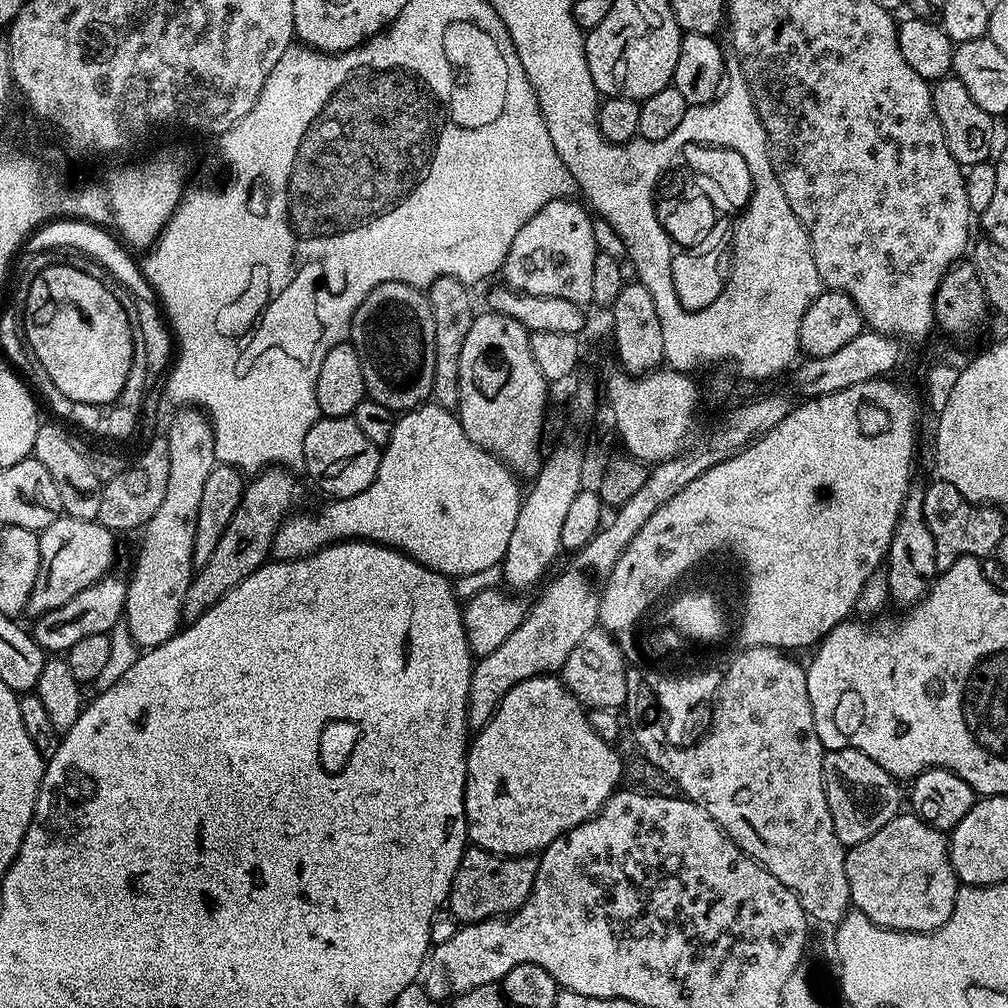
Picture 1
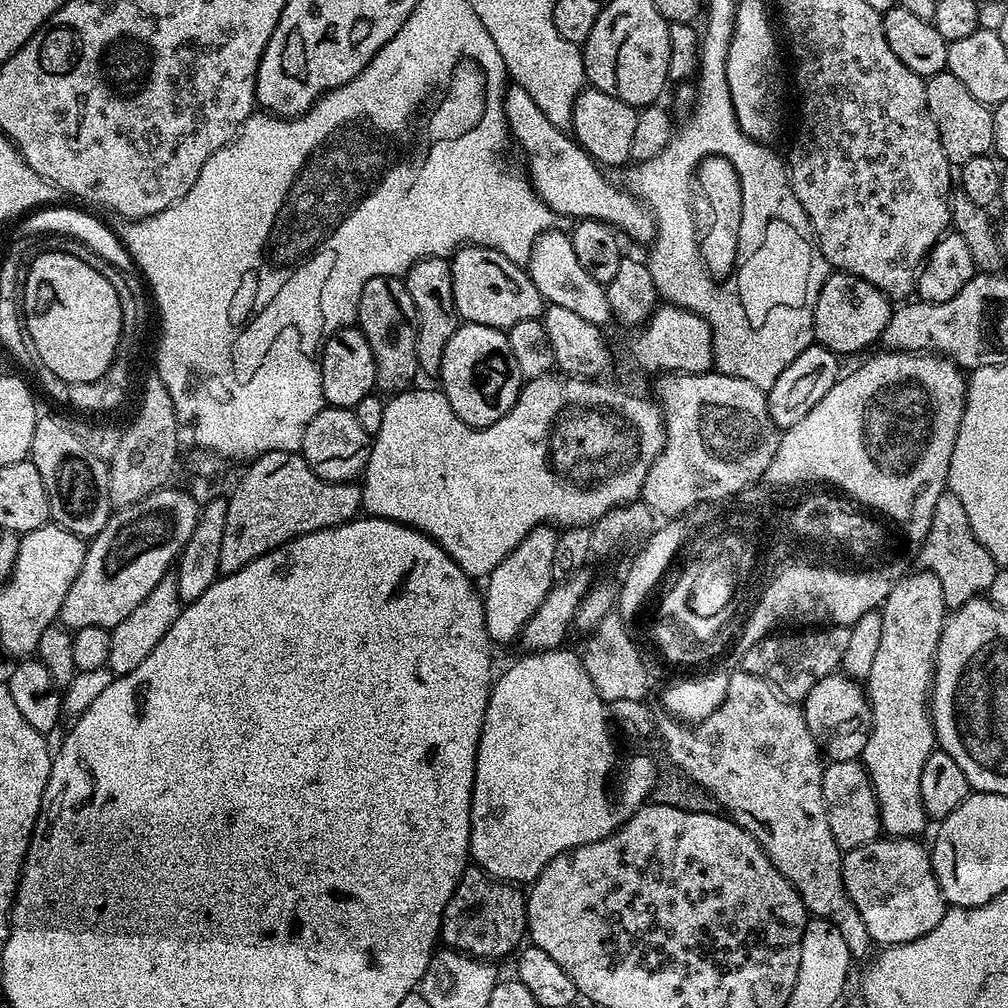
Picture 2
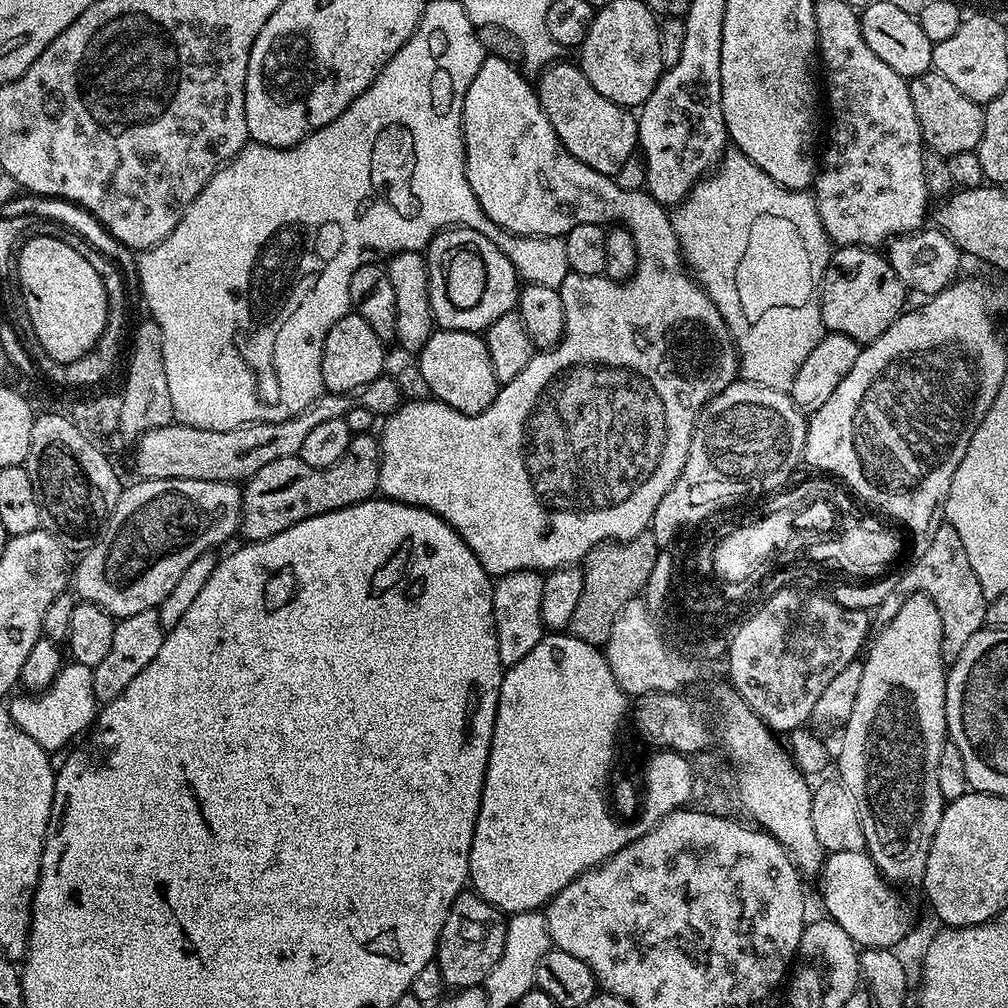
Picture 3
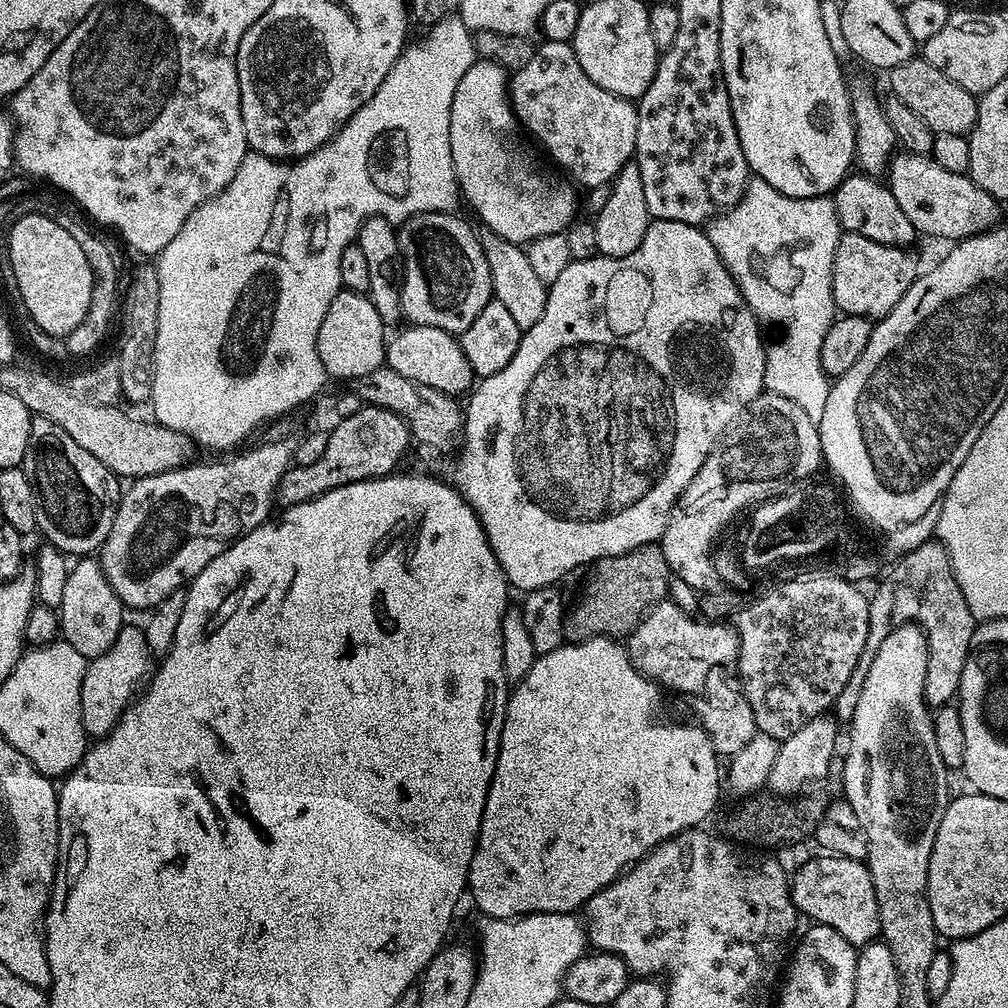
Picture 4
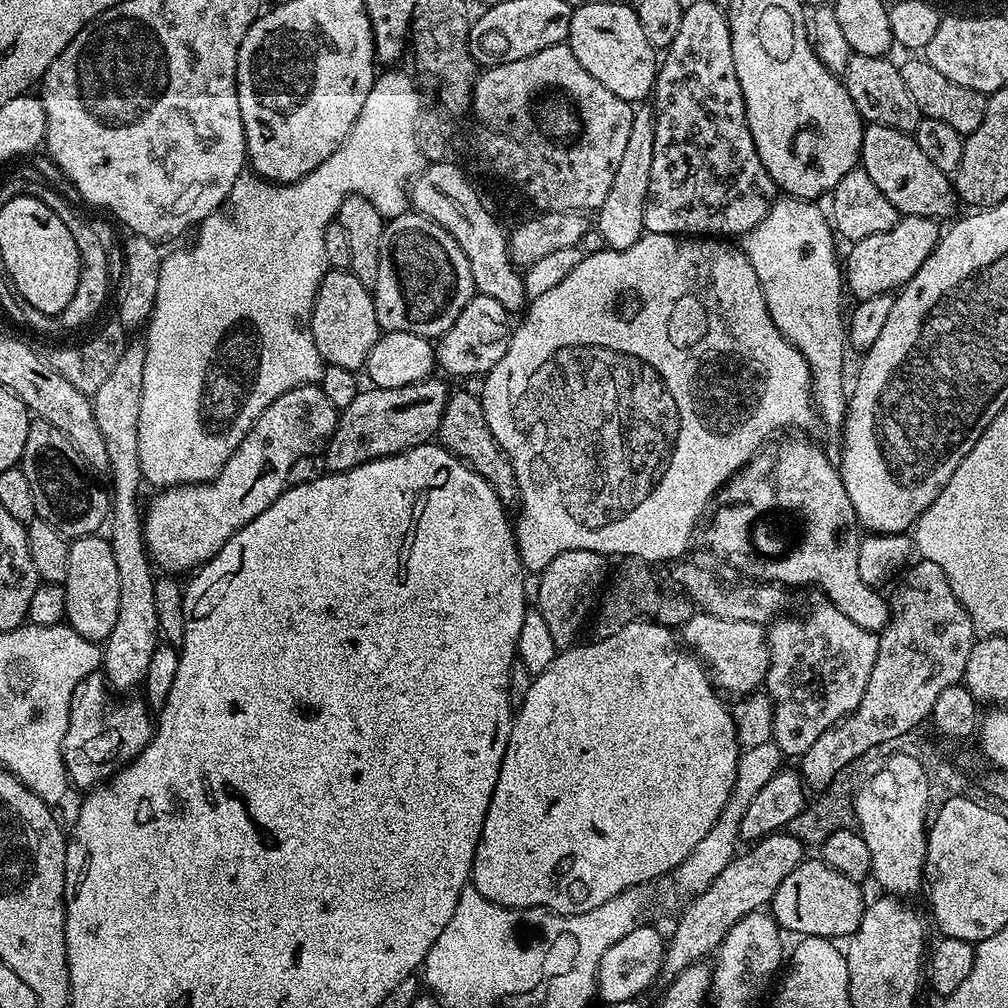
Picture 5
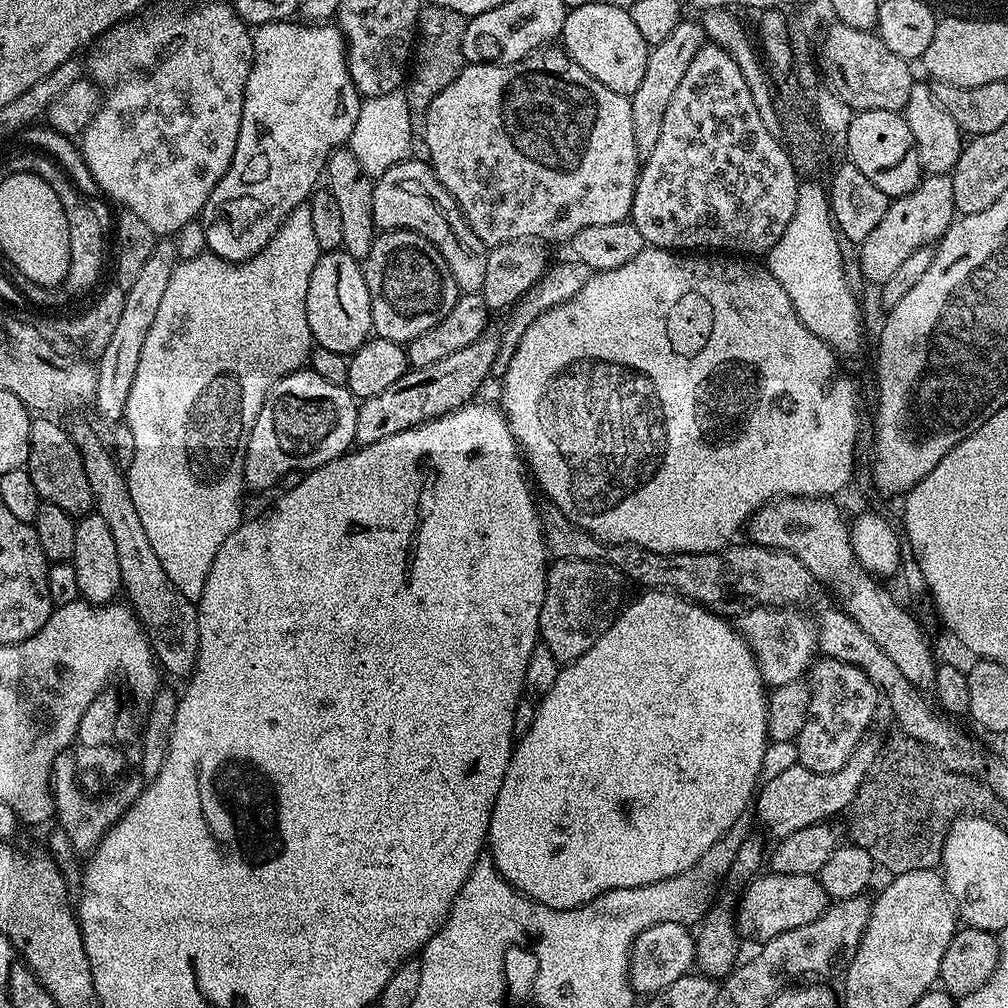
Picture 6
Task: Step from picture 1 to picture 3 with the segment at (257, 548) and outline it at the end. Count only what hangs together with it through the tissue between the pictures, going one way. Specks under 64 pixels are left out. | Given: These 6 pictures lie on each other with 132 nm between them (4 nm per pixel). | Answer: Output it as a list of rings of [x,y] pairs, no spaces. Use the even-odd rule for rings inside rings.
[[[356,434],[344,456],[328,468],[308,466],[299,456],[277,458],[262,466],[243,485],[244,513],[240,532],[248,542],[269,540],[290,526],[311,516],[342,510],[363,500],[373,499],[380,487],[380,442],[372,434]]]

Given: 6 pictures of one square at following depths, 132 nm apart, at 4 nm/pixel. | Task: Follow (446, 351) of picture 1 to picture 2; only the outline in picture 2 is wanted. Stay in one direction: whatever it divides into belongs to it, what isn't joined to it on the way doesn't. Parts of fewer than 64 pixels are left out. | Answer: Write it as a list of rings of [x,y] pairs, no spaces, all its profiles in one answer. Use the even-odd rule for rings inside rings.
[[[427,256],[408,269],[406,283],[410,290],[410,298],[414,298],[414,310],[418,322],[418,362],[420,372],[439,373],[442,366],[442,350],[446,350],[446,342],[454,338],[456,329],[462,321],[456,314],[454,306],[454,282],[452,281],[452,265],[445,257]]]

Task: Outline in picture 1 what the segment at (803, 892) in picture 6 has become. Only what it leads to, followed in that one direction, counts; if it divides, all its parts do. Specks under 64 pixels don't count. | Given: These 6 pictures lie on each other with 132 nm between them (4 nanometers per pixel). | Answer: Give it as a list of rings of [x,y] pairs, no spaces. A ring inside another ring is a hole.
[[[915,814],[904,815],[896,815],[866,842],[845,851],[851,907],[883,928],[932,932],[947,922],[956,905],[958,881],[948,853],[949,837]]]

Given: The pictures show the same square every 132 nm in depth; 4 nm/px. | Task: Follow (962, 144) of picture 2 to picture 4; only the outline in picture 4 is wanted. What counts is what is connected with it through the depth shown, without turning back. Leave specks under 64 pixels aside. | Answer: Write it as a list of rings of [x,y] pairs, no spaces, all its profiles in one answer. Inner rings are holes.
[[[913,58],[891,68],[887,76],[892,87],[891,95],[906,102],[906,106],[910,106],[926,126],[930,126],[932,133],[967,136],[974,130],[974,122],[978,118],[977,97],[970,90],[962,90],[958,82],[950,82],[938,66],[930,66],[930,62],[923,58]]]

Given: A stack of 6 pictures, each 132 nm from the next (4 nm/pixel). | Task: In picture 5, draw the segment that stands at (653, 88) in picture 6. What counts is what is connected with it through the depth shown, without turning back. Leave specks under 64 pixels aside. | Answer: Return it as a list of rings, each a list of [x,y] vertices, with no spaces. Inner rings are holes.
[[[640,106],[633,111],[630,138],[618,162],[614,182],[606,193],[606,202],[595,213],[594,228],[603,243],[611,250],[626,250],[644,235],[644,200],[650,186],[650,166],[654,162],[654,112],[651,107]]]

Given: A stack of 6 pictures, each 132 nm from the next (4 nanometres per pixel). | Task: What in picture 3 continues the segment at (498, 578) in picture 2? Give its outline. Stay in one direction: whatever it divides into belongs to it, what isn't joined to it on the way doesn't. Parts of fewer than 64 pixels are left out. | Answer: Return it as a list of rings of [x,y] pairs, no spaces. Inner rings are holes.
[[[511,572],[499,577],[492,589],[492,613],[496,627],[496,641],[501,665],[522,662],[534,646],[546,635],[542,618],[542,586],[544,576],[538,572]]]

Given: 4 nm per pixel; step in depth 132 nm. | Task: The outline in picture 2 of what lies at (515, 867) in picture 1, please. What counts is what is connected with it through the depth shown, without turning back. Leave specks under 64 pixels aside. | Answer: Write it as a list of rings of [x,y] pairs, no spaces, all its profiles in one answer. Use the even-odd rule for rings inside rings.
[[[469,866],[461,874],[454,894],[450,894],[450,902],[446,902],[439,939],[443,943],[445,940],[451,951],[464,952],[477,960],[500,962],[503,956],[511,957],[525,943],[527,926],[525,893],[517,885],[494,880],[481,868]]]

